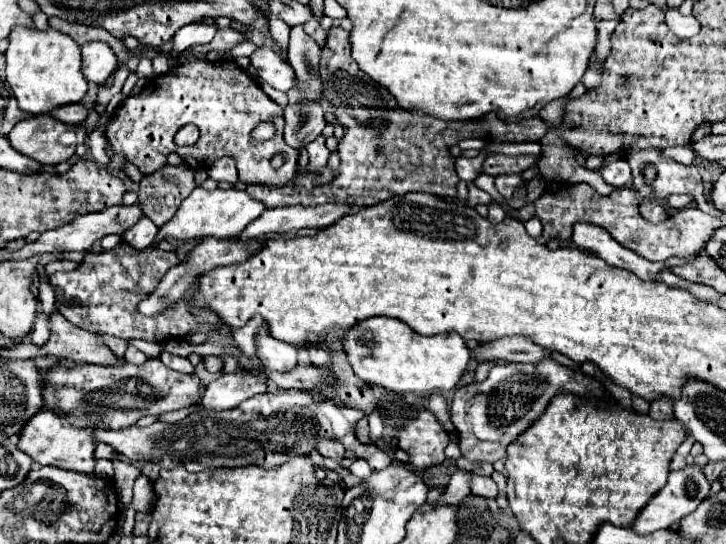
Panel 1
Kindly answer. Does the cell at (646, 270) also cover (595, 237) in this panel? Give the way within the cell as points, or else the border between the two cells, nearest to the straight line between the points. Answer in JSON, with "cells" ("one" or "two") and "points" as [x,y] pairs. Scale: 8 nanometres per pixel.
{"cells":"one","points":[[634,260],[600,246]]}

